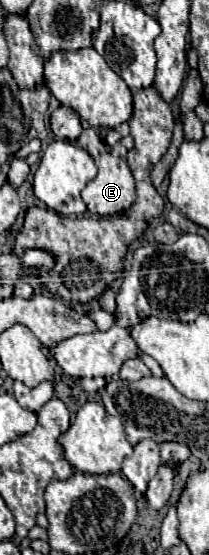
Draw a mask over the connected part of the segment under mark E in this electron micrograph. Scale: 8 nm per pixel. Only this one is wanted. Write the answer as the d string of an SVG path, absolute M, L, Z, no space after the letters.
M101 153L95 159L95 165L97 165L99 173L91 183L87 183L87 187L81 193L83 201L87 203L89 213L105 217L105 215L119 215L123 211L127 211L135 201L135 183L133 183L129 165L121 157L115 157L111 153Z

